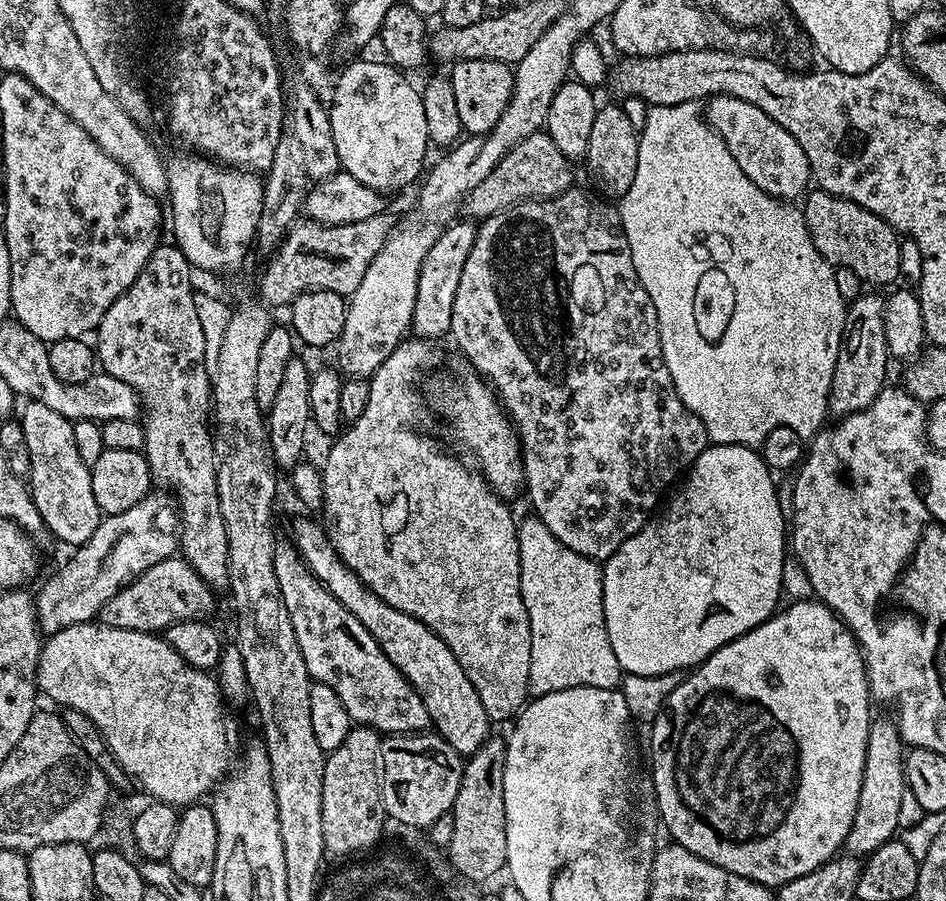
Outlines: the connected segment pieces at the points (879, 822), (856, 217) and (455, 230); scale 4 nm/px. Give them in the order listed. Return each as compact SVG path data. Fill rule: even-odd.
M873 719L866 742L866 766L862 772L862 790L858 792L858 810L854 810L854 822L850 822L850 834L846 834L844 848L857 858L867 858L887 840L901 831L898 813L902 806L904 782L904 758L906 745L900 736L900 726L895 719Z
M812 190L803 197L804 221L818 246L818 254L826 258L833 268L854 270L865 285L895 285L901 279L899 270L899 246L901 237L878 214L870 214L862 206L849 200L838 198L829 192ZM895 280L897 280L895 282Z
M460 218L460 221L458 220L449 223L440 233L434 246L430 246L430 250L422 258L422 268L418 270L418 294L414 294L414 312L410 328L421 340L436 342L439 341L439 336L447 337L452 331L454 294L458 292L462 266L466 264L470 246L474 246L477 229L477 225L471 219Z

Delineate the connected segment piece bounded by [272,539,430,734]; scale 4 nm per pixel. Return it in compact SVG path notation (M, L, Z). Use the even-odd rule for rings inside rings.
M277 539L273 543L274 574L278 577L278 590L282 590L282 602L286 602L286 610L290 614L290 622L294 626L294 638L298 638L298 650L302 650L302 658L306 662L306 670L309 677L315 683L330 686L342 698L342 706L346 706L346 714L357 725L375 728L381 734L411 734L423 732L429 727L428 711L424 705L424 699L410 686L410 682L398 669L392 665L390 658L382 654L378 642L314 578L311 570L304 565L304 560L296 553L296 548L287 540Z

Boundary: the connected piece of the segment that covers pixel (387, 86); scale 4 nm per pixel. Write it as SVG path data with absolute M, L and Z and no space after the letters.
M380 60L346 65L340 77L335 77L332 106L327 111L341 169L376 192L389 194L421 179L430 141L417 85L412 85L401 69Z

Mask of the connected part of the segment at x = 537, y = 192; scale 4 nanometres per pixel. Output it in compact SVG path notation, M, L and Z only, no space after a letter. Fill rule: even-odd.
M547 131L530 134L530 138L522 138L522 142L511 148L490 170L490 174L486 174L482 182L478 182L478 186L465 194L462 201L463 215L481 221L520 204L523 200L551 200L554 196L562 195L567 188L573 187L572 168L573 161L568 160L566 154L558 150L558 146L554 146Z

